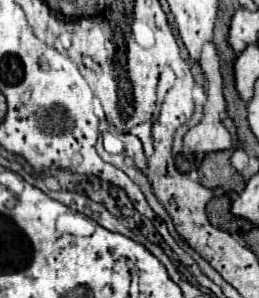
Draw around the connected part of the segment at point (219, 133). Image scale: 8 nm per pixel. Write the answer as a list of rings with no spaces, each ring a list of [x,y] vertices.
[[[210,41],[202,49],[200,67],[206,75],[208,101],[204,105],[202,121],[196,127],[188,129],[188,133],[184,135],[184,145],[194,153],[224,151],[230,147],[230,133],[222,125],[222,117],[226,113],[226,101],[222,95],[222,75],[220,75],[218,55],[214,43]]]

